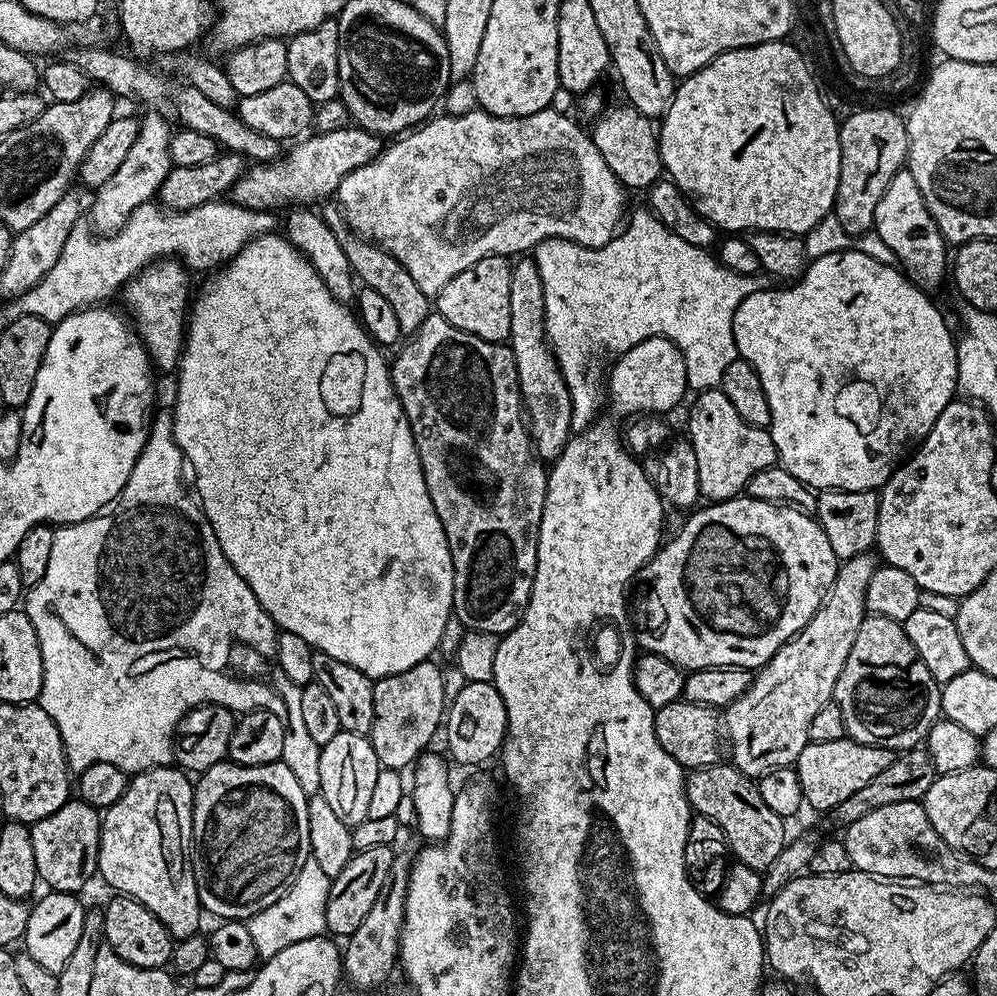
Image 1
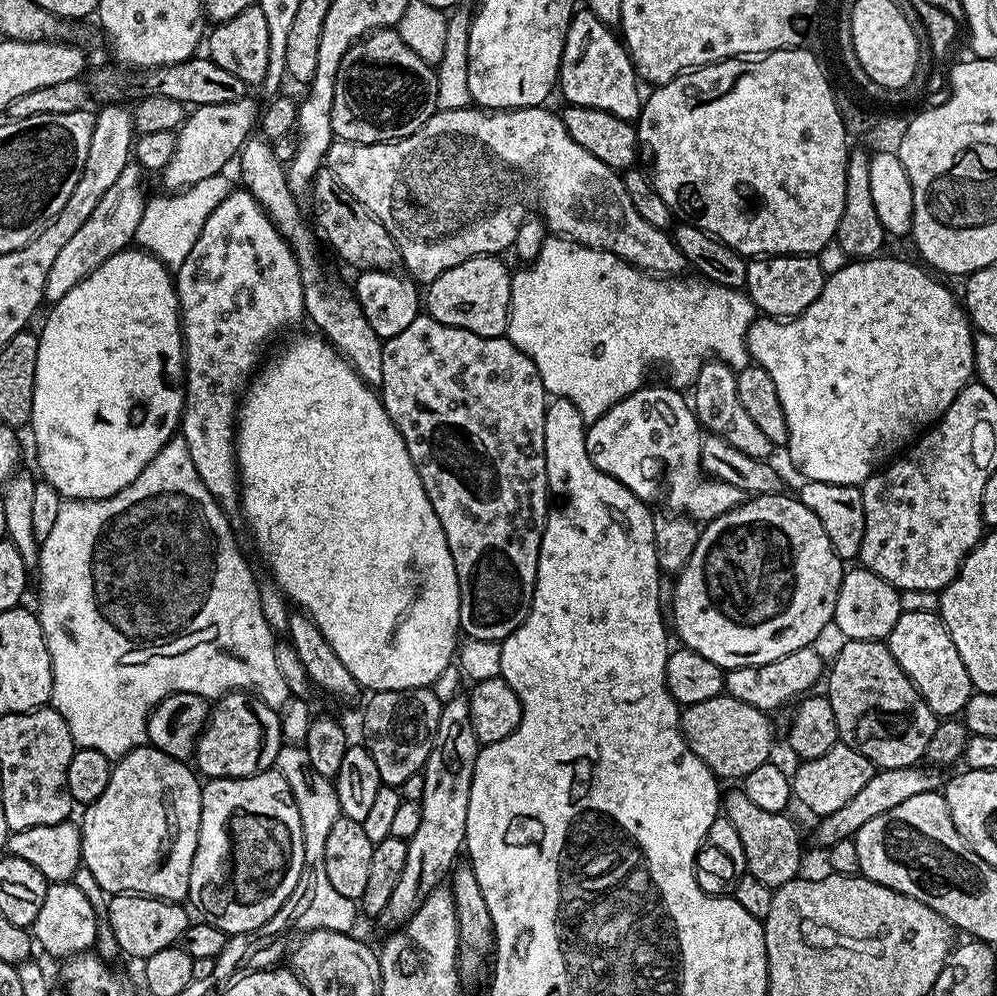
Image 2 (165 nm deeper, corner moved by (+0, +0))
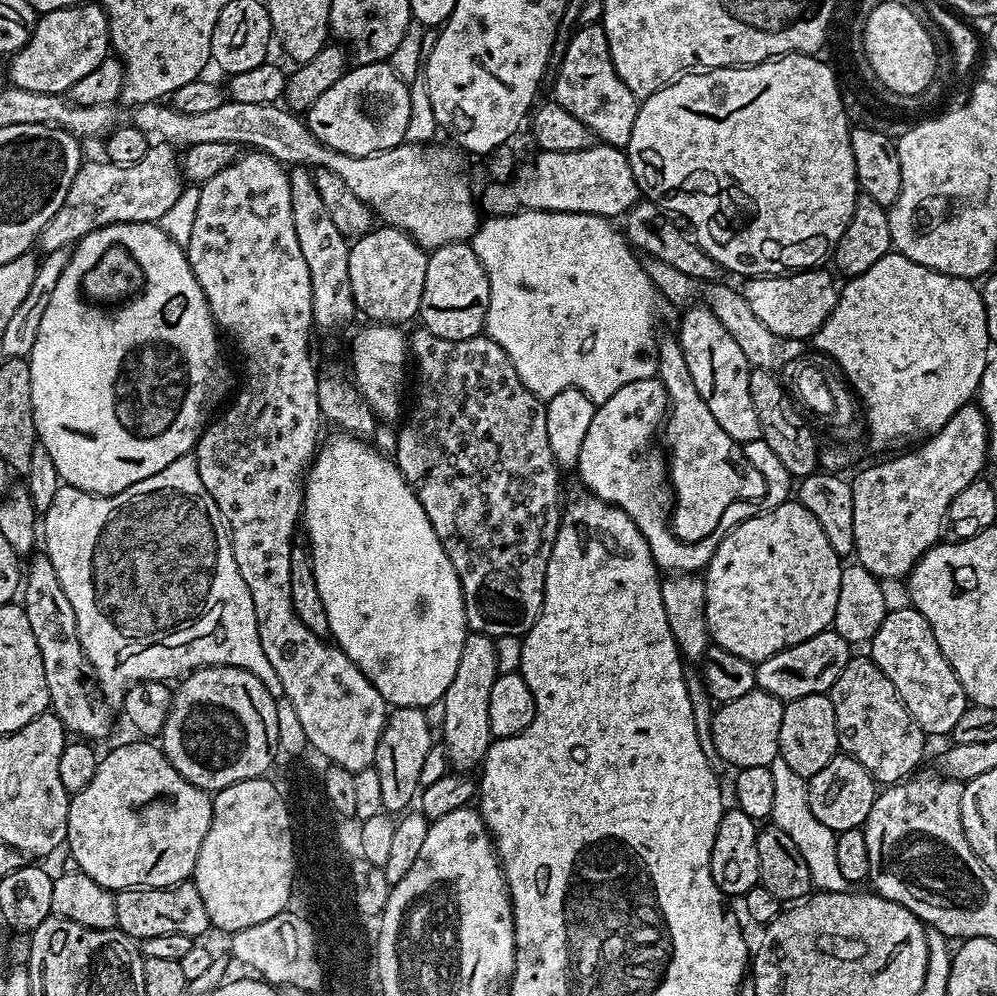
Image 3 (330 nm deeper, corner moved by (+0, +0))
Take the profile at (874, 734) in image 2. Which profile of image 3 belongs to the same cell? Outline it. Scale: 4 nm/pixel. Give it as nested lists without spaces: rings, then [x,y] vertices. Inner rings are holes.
[[[853,655],[846,662],[846,670],[838,674],[830,695],[834,702],[839,751],[857,760],[877,785],[899,784],[917,771],[915,768],[924,756],[926,733],[914,722],[894,690],[894,682],[878,670],[871,655]]]

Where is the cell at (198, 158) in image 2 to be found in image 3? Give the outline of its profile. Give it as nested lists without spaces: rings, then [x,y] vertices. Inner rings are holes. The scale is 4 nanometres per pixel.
[[[152,144],[146,154],[142,154],[140,161],[134,162],[134,166],[99,163],[81,163],[74,182],[70,182],[70,194],[66,194],[66,202],[62,202],[58,214],[54,214],[54,218],[50,218],[50,222],[46,222],[40,232],[38,244],[44,247],[45,253],[75,245],[86,234],[104,228],[107,224],[155,224],[160,221],[162,214],[166,214],[166,210],[170,210],[170,206],[174,206],[174,202],[178,202],[182,191],[181,165],[173,145]]]

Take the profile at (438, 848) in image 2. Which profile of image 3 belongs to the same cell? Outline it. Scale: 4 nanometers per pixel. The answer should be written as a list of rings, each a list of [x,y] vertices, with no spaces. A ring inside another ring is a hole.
[[[469,631],[462,642],[462,658],[458,658],[458,670],[454,682],[446,690],[442,701],[444,708],[444,736],[442,743],[448,751],[451,767],[457,773],[468,774],[481,767],[484,755],[494,739],[490,730],[490,690],[499,673],[496,657],[496,641],[481,632]]]

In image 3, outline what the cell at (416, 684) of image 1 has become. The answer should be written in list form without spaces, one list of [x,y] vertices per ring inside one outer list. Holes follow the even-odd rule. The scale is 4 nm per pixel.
[[[393,707],[388,714],[382,738],[376,751],[375,770],[382,785],[382,806],[389,814],[400,814],[417,799],[421,789],[418,773],[422,771],[426,754],[430,754],[434,737],[428,725],[429,713],[422,708]]]

